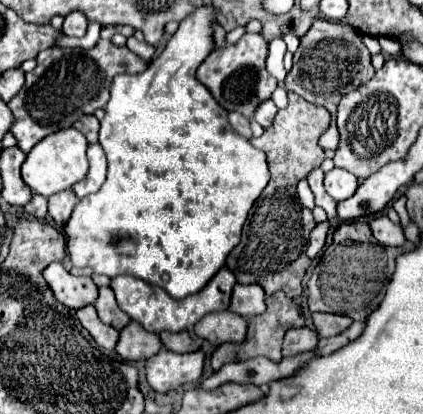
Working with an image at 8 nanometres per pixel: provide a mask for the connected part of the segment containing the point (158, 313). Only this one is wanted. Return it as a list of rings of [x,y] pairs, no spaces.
[[[222,268],[200,292],[196,292],[192,296],[186,296],[182,300],[174,300],[166,290],[162,290],[158,286],[148,286],[146,282],[142,282],[136,276],[116,276],[110,286],[114,288],[118,306],[134,322],[140,322],[148,332],[160,334],[162,330],[168,330],[168,332],[184,332],[184,330],[190,330],[206,314],[226,310],[228,304],[230,304],[230,296],[232,296],[234,284],[236,284],[234,274],[230,274],[230,270],[226,270],[226,268]]]

